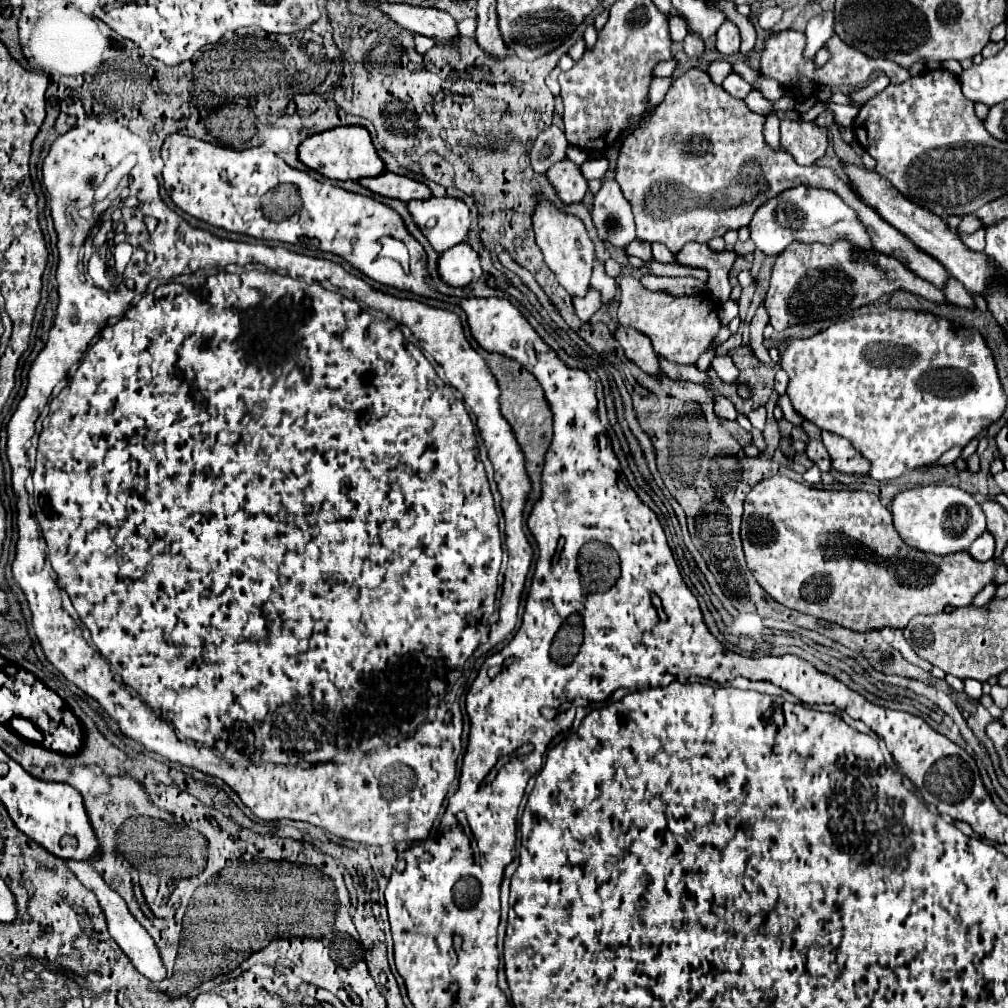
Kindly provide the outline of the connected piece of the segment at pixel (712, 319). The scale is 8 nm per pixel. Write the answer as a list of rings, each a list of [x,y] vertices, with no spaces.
[[[623,277],[619,281],[621,299],[617,309],[617,321],[623,327],[633,327],[645,333],[657,355],[683,365],[695,365],[697,359],[711,349],[715,337],[721,329],[721,321],[717,317],[717,303],[707,295],[681,295],[675,297],[667,291],[651,291],[635,277]]]

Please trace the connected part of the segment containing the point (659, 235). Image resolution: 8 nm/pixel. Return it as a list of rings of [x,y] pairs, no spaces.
[[[689,69],[677,77],[649,123],[635,129],[619,151],[615,179],[633,207],[637,239],[663,243],[669,251],[679,253],[689,241],[707,243],[713,237],[723,237],[729,229],[737,231],[749,225],[759,205],[787,189],[809,185],[837,193],[855,209],[859,221],[871,233],[875,251],[899,259],[915,275],[943,289],[949,273],[937,259],[919,251],[895,227],[879,219],[877,211],[867,207],[851,183],[841,179],[831,167],[799,165],[781,145],[779,149],[769,147],[763,137],[765,121],[765,115],[753,113],[743,99],[731,97],[703,69]]]

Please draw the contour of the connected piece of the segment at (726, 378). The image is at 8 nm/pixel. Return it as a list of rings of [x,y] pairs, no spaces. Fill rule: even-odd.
[[[729,355],[727,357],[715,357],[711,365],[713,365],[713,369],[717,371],[717,375],[723,383],[727,383],[727,385],[737,385],[739,383],[739,369],[733,365]]]

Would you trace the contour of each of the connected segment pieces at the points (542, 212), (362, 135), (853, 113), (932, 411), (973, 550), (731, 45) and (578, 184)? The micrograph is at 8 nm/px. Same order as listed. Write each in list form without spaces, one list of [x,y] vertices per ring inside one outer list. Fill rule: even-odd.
[[[537,197],[535,211],[531,215],[533,231],[537,237],[537,245],[543,251],[545,263],[555,273],[557,281],[569,291],[569,295],[583,295],[589,285],[591,277],[591,265],[593,265],[593,241],[589,239],[589,233],[583,225],[583,221],[577,215],[567,215],[561,209],[557,209],[549,199]]]
[[[335,127],[331,131],[313,135],[311,139],[305,139],[299,145],[299,159],[309,169],[315,169],[317,173],[329,179],[339,179],[339,181],[347,181],[347,179],[359,181],[363,177],[377,177],[387,171],[385,163],[375,151],[369,131],[363,127]]]
[[[833,102],[827,103],[827,111],[833,113],[835,123],[844,127],[852,127],[859,112],[855,107],[839,105]]]
[[[887,309],[885,313],[877,315],[877,317],[869,317],[867,315],[859,315],[853,317],[851,321],[839,321],[833,323],[829,329],[807,337],[807,339],[795,339],[787,345],[787,349],[781,355],[781,369],[789,375],[789,387],[787,387],[787,395],[795,407],[795,411],[805,417],[807,421],[815,423],[819,429],[823,431],[831,431],[837,433],[845,439],[851,441],[851,445],[871,461],[871,477],[877,481],[887,481],[887,479],[897,479],[901,477],[905,471],[911,471],[919,465],[925,463],[933,463],[935,459],[939,459],[947,449],[959,445],[965,447],[969,445],[981,431],[985,431],[991,423],[999,421],[1005,413],[1007,407],[1007,395],[1003,391],[1001,379],[999,379],[999,371],[995,365],[995,357],[993,351],[989,349],[985,337],[977,331],[977,329],[967,329],[961,327],[945,317],[933,315],[931,311],[915,311],[915,309]]]
[[[985,531],[983,535],[979,535],[979,537],[973,541],[973,545],[969,547],[969,553],[971,553],[971,557],[981,559],[981,561],[991,559],[993,553],[995,553],[995,537],[993,537],[989,531]]]
[[[725,21],[719,27],[719,31],[717,31],[717,49],[725,55],[731,55],[731,53],[739,51],[739,29],[731,21]]]
[[[563,159],[555,163],[547,171],[547,179],[557,189],[559,197],[565,203],[577,203],[587,193],[587,179],[583,177],[581,169],[571,159]]]

